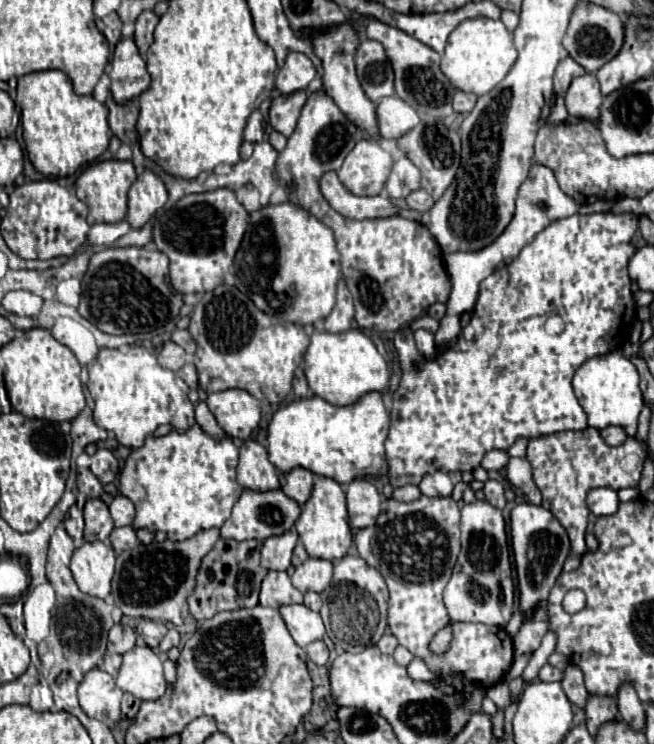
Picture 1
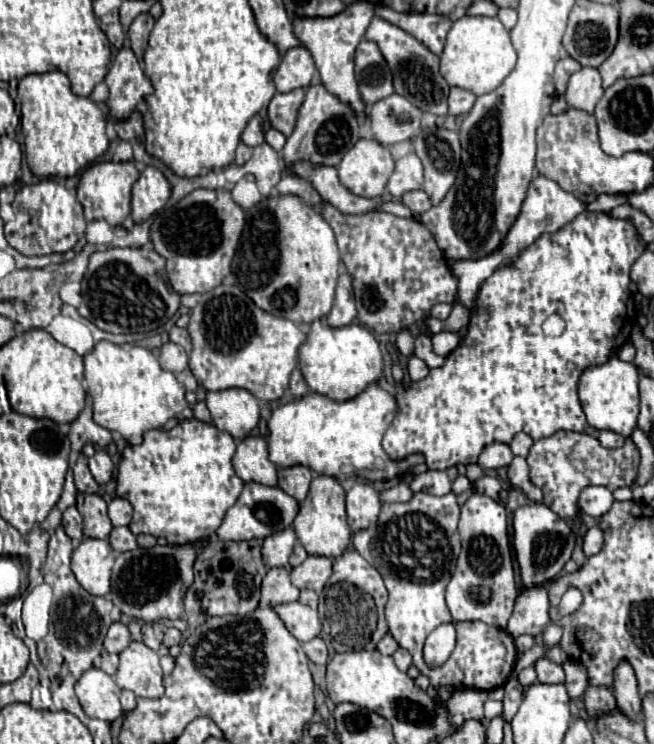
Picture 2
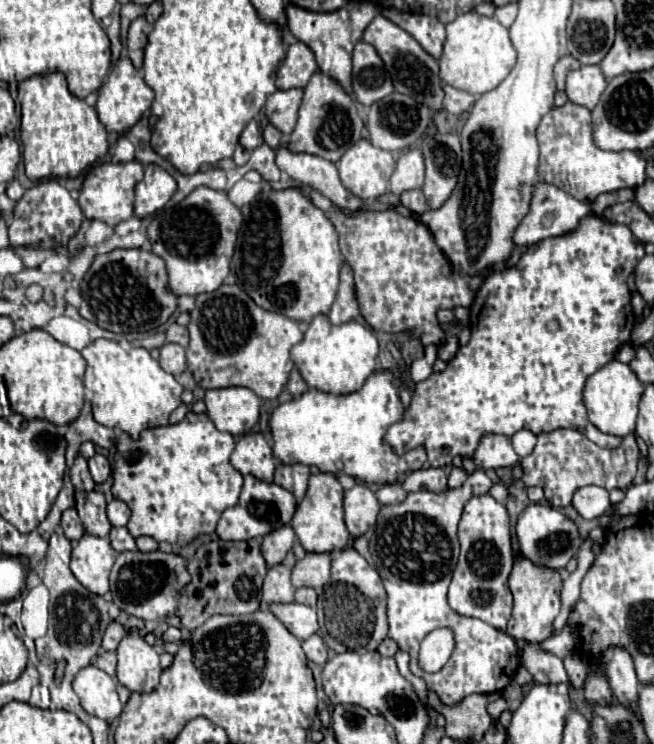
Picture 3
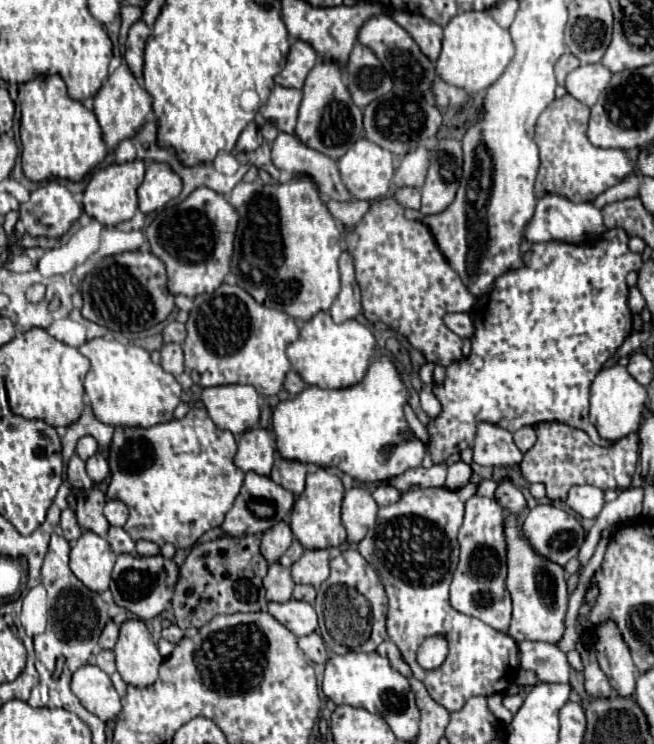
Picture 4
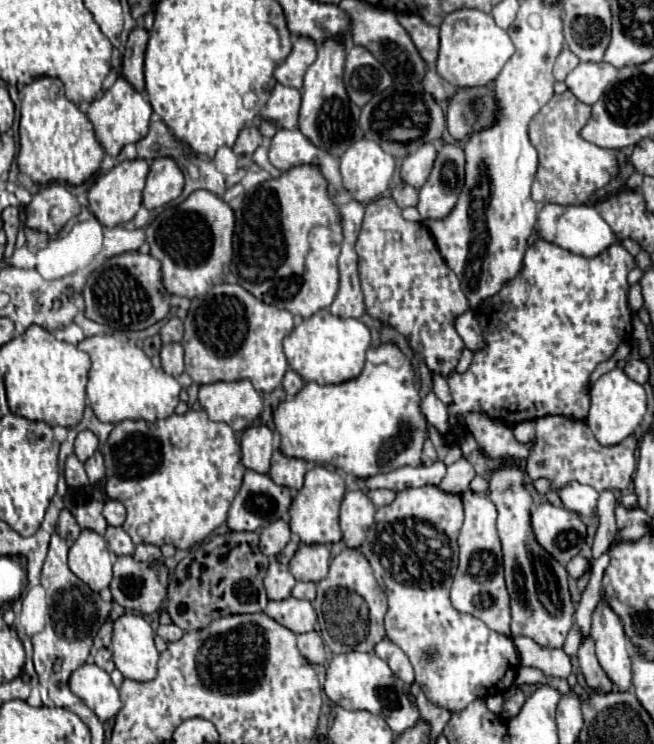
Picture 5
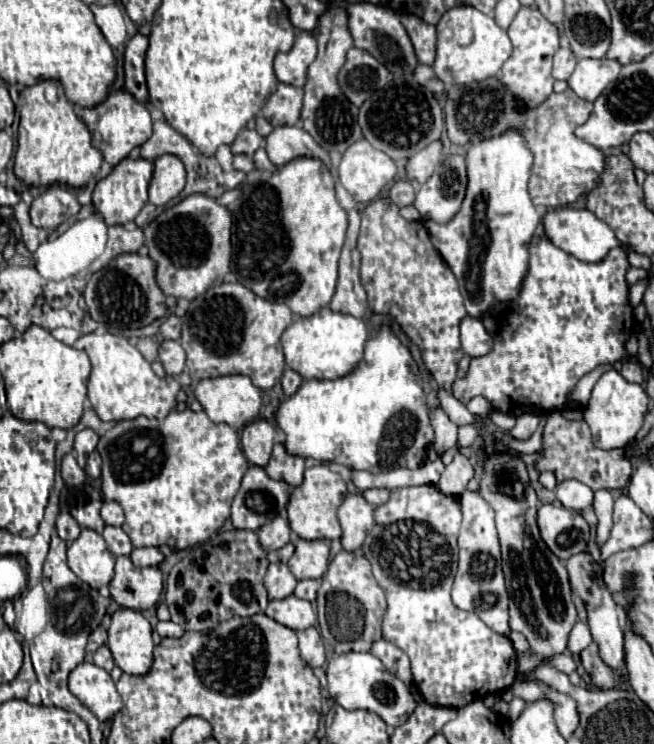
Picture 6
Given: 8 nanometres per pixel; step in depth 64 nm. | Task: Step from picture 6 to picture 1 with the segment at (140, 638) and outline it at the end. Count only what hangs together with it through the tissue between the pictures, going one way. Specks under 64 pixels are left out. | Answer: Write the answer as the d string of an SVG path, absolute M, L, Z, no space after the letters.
M134 646L126 654L122 654L122 666L120 666L120 672L116 676L116 686L124 692L134 694L138 700L158 700L166 692L162 660L148 646Z

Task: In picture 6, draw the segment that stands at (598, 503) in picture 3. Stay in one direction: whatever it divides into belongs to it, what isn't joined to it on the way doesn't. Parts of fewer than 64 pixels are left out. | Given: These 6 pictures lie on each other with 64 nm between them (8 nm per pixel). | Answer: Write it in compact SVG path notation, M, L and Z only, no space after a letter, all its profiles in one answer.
M578 480L558 482L556 498L560 500L560 504L564 508L570 508L570 510L576 510L576 512L582 512L584 508L592 506L592 490Z

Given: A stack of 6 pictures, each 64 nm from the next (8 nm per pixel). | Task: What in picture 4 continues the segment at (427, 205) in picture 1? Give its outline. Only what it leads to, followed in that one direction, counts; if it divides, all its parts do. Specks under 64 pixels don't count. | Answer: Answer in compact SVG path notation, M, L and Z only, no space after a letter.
M398 188L394 198L402 208L414 208L414 210L420 208L420 192L416 188Z

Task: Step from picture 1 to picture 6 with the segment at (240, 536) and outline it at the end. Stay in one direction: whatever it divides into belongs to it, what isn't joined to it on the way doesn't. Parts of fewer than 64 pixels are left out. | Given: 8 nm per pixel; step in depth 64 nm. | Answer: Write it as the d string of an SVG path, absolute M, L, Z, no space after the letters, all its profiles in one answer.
M250 466L242 486L232 500L232 524L238 530L258 530L272 518L284 514L288 504L288 484L270 480L260 466Z

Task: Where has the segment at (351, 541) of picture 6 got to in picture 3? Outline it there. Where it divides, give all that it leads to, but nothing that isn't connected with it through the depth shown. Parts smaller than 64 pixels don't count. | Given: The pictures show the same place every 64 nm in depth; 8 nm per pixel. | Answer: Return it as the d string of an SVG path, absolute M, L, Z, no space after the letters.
M356 484L344 492L344 522L352 538L362 536L376 522L378 510L380 502L368 486Z

